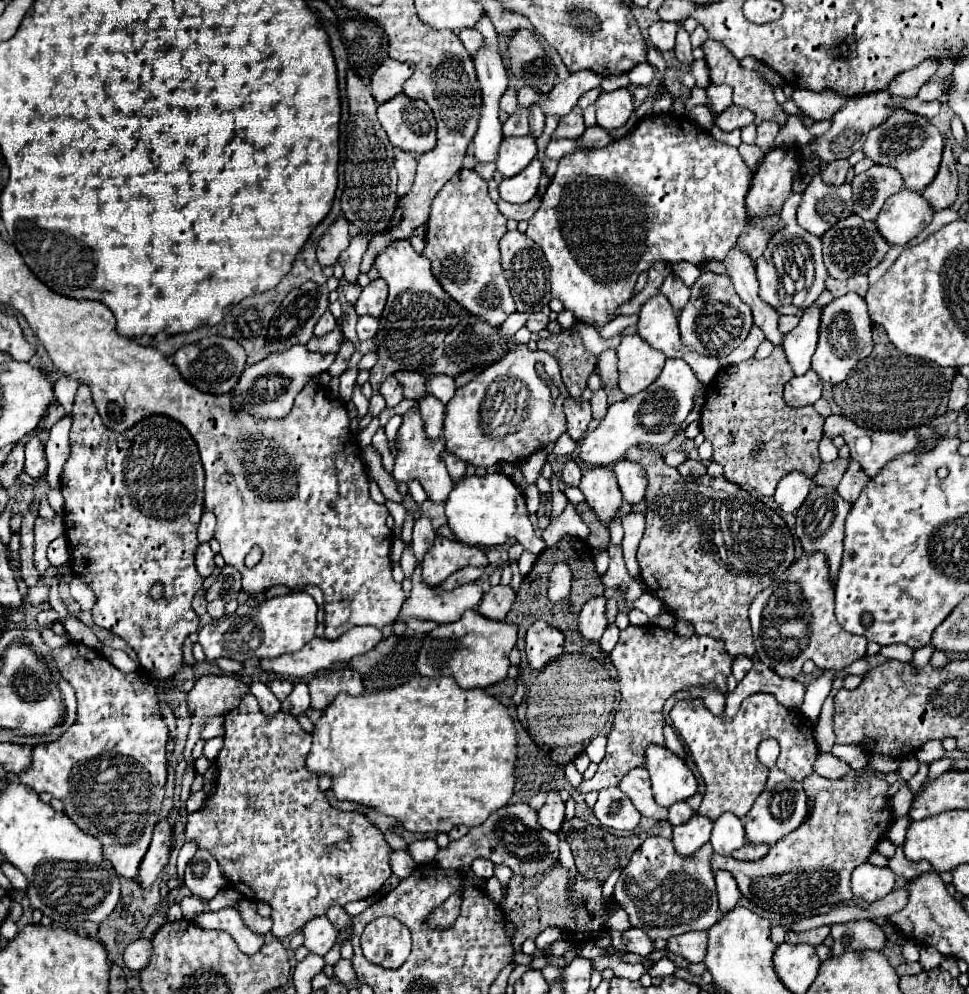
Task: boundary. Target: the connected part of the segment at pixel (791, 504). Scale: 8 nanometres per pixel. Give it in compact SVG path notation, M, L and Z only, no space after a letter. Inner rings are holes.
M793 471L777 483L773 499L783 513L795 513L805 501L805 497L809 495L809 489L811 489L811 481L807 481L803 473Z

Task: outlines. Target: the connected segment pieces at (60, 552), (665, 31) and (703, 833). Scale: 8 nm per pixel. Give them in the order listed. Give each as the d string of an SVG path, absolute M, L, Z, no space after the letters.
M65 534L53 540L47 549L47 558L51 565L61 565L70 559L71 547L68 544Z
M655 21L649 27L649 41L653 43L655 49L659 51L669 51L675 45L675 33L677 33L677 23L667 23L667 21Z
M693 815L687 823L673 827L671 841L673 841L675 851L683 857L693 855L701 845L705 845L709 841L711 827L713 827L713 823L701 815Z

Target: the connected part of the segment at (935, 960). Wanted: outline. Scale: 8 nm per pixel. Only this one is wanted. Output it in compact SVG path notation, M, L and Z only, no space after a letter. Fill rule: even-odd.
M921 947L921 957L919 957L919 963L923 965L923 969L933 969L933 967L939 967L943 955L935 949L935 947Z

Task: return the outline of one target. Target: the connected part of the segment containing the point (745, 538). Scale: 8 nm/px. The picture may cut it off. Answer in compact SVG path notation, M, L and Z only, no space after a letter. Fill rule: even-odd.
M633 447L625 453L625 457L629 461L637 461L649 479L645 495L647 525L637 549L643 585L667 607L667 611L671 609L671 615L689 621L697 635L723 639L731 657L753 657L755 647L747 611L753 599L773 581L777 581L795 561L793 535L789 527L779 513L769 509L739 485L729 483L725 477L683 477L675 467L665 465L661 453L653 449Z

